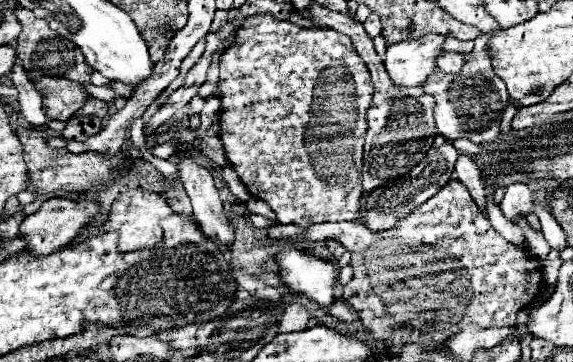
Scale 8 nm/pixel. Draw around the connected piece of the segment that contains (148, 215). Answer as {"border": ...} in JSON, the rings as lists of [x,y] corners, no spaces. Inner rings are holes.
{"border":[[[140,188],[128,190],[114,200],[110,214],[102,222],[102,230],[104,232],[116,230],[120,234],[118,252],[132,252],[132,250],[148,248],[148,246],[156,246],[162,240],[160,220],[166,218],[168,214],[170,214],[170,204],[164,200],[162,194],[156,194],[156,192],[150,192],[150,190],[140,190]]]}

